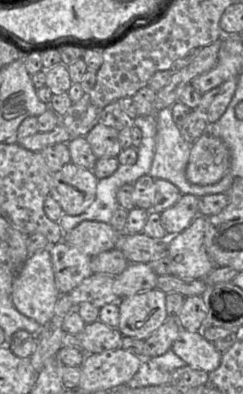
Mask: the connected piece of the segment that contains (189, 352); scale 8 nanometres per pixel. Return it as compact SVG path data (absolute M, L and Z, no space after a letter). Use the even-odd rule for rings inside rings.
M181 327L171 350L185 361L186 365L208 373L218 368L222 355L200 332L190 332Z

